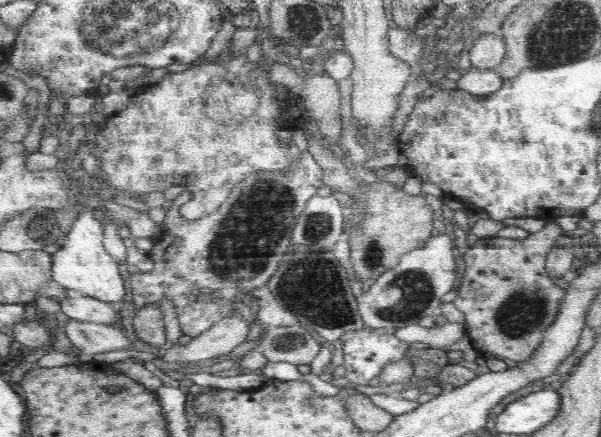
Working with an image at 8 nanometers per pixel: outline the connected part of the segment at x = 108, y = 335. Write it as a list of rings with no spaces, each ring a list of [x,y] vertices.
[[[70,319],[65,325],[64,333],[79,351],[77,357],[80,362],[86,365],[91,364],[94,355],[98,353],[131,349],[132,345],[124,330],[114,328],[110,324]]]

